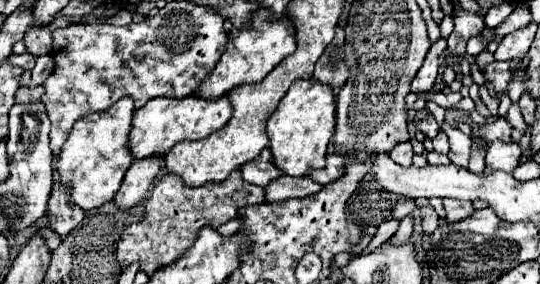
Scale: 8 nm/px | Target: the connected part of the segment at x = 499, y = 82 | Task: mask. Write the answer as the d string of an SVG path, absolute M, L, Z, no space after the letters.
M494 61L490 65L486 65L484 69L484 77L494 85L496 91L504 91L512 79L512 63L506 63L506 61Z

